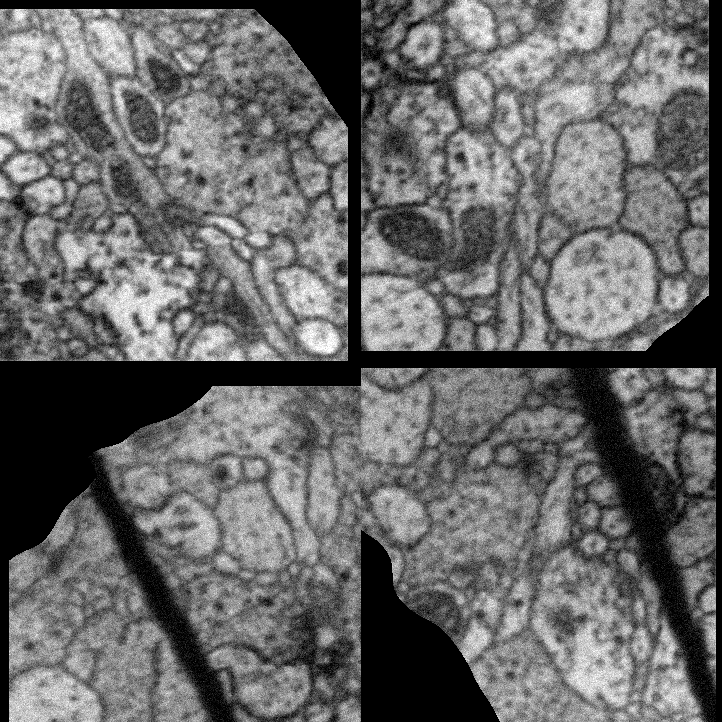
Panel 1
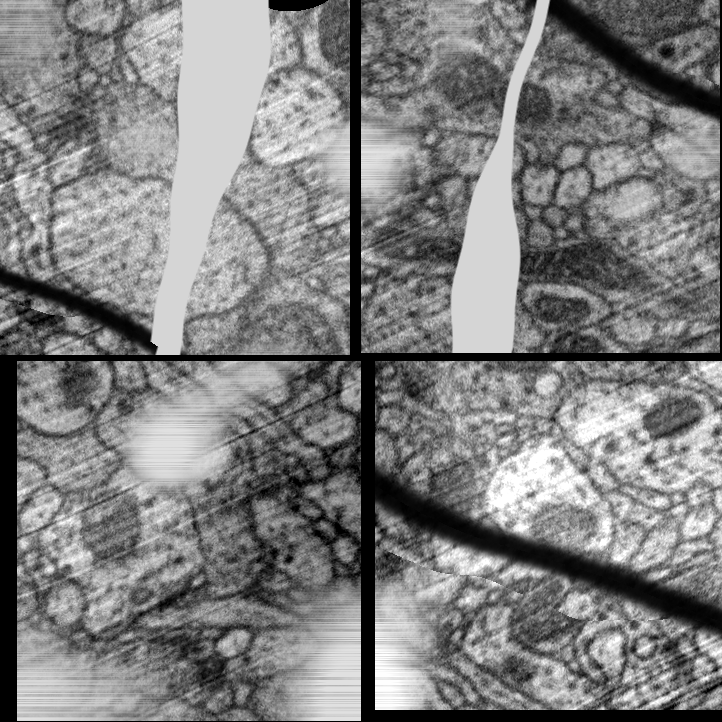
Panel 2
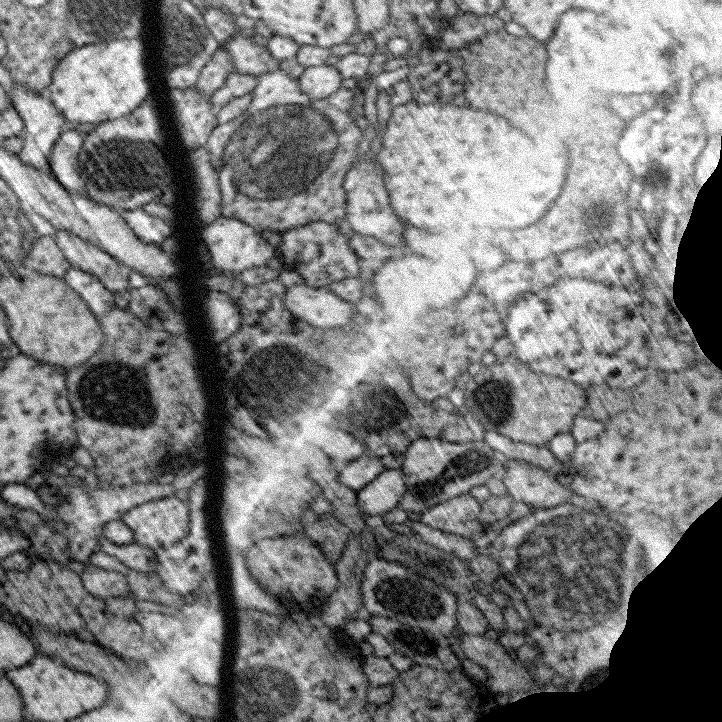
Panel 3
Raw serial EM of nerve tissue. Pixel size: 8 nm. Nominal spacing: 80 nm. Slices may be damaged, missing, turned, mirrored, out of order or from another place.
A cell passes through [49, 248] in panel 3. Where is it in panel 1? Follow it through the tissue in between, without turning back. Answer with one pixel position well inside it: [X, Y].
[553, 235]

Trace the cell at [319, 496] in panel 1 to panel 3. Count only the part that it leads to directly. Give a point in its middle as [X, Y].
[527, 485]

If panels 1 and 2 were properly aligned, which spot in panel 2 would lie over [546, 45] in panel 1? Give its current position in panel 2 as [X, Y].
[265, 471]

